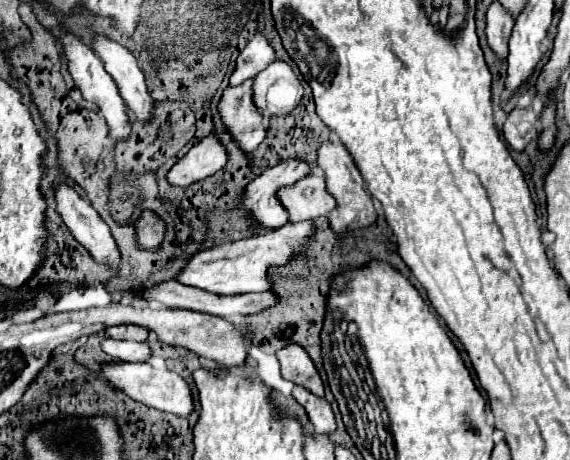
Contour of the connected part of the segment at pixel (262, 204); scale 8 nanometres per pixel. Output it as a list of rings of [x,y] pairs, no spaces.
[[[286,159],[274,167],[264,169],[254,181],[248,183],[244,201],[246,209],[250,209],[254,217],[258,217],[258,221],[270,229],[286,225],[288,211],[280,203],[278,191],[304,179],[312,173],[312,169],[314,167],[302,159]]]

